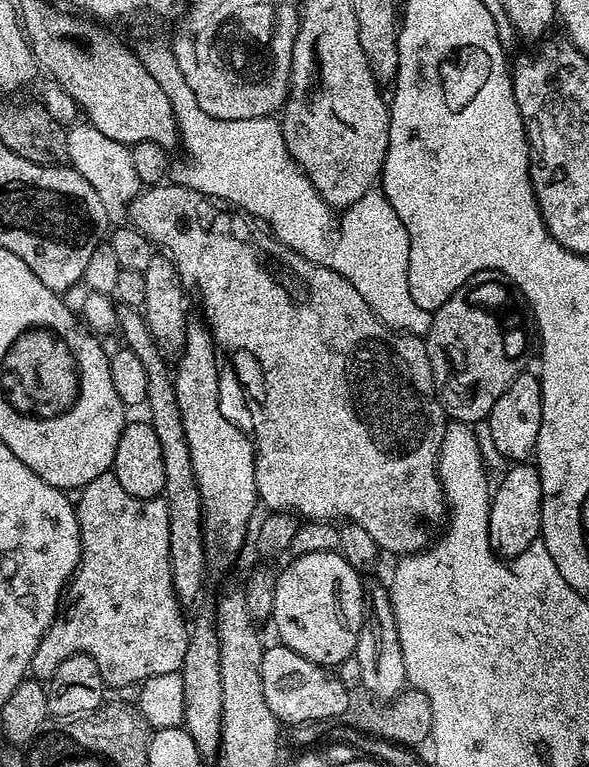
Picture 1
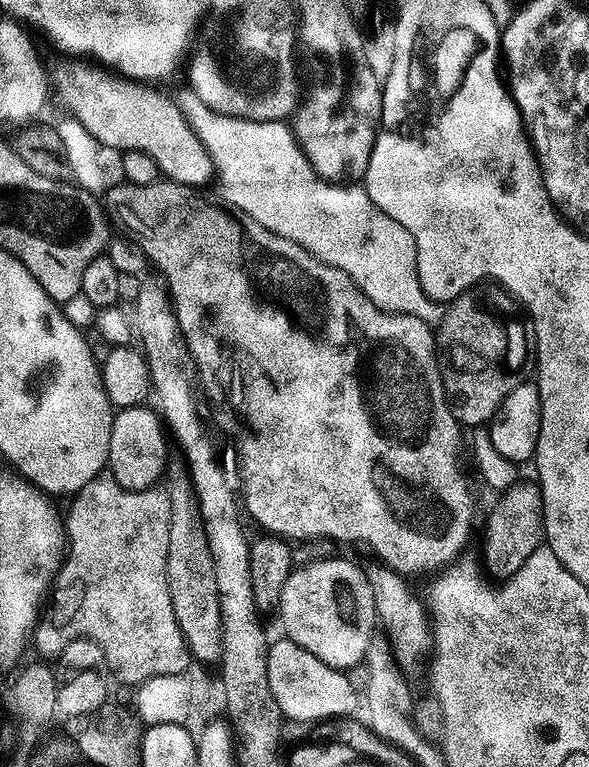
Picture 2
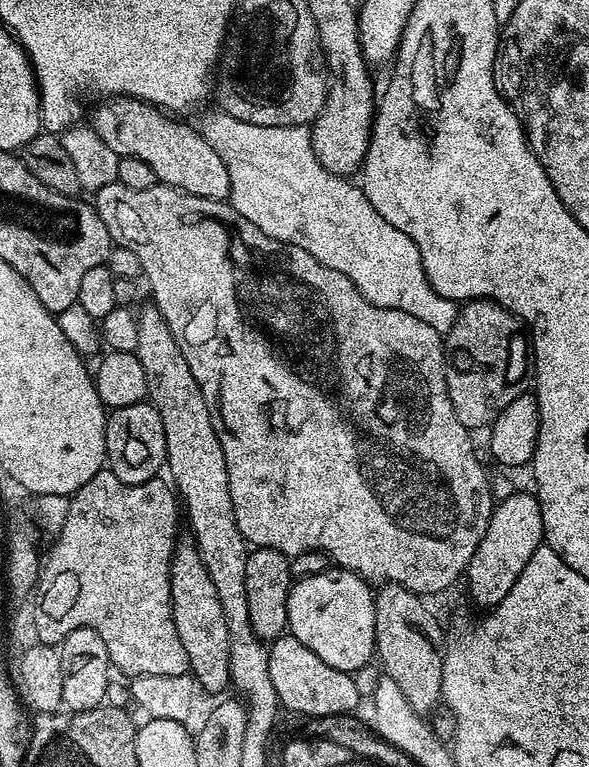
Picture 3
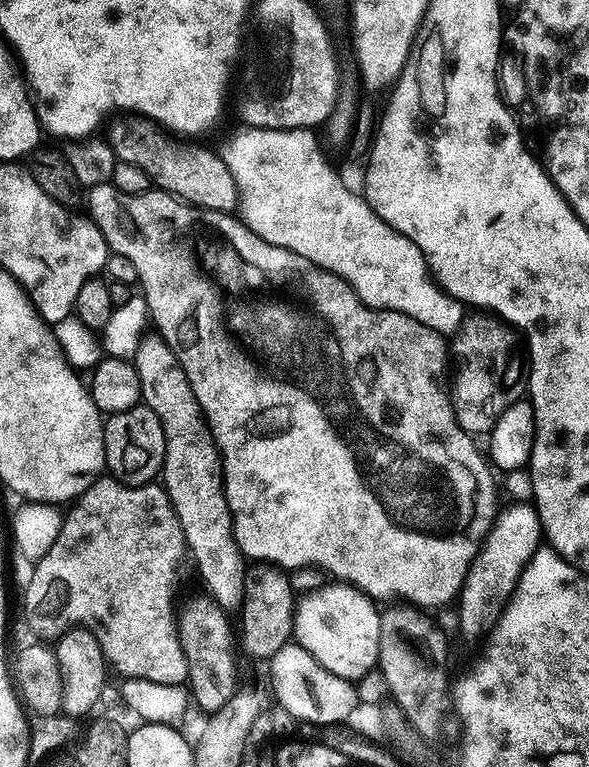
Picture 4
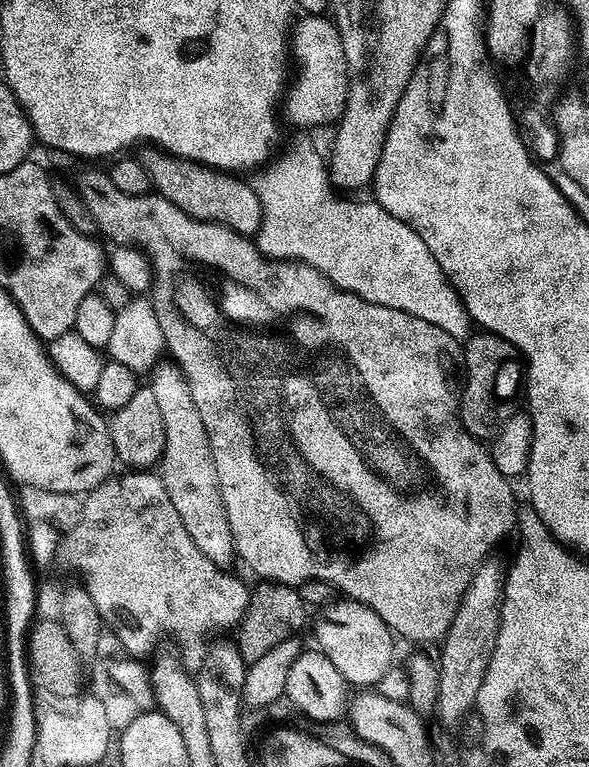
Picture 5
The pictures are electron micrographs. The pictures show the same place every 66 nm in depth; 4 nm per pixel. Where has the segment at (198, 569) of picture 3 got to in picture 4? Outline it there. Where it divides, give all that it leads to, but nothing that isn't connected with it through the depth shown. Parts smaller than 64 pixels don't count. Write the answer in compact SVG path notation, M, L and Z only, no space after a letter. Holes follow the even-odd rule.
M205 598L194 601L184 612L181 611L178 618L180 644L187 656L189 693L193 703L206 714L215 714L222 709L240 685L236 632L227 616L216 601Z

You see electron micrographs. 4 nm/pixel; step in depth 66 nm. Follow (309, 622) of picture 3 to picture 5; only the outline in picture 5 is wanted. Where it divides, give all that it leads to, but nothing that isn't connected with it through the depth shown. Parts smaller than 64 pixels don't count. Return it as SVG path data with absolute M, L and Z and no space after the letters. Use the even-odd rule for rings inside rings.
M347 598L339 599L326 605L317 614L315 647L326 658L330 658L330 662L334 662L338 674L342 674L342 678L350 686L374 686L382 678L382 674L386 674L386 670L393 667L394 633L367 604L359 604L357 600Z

